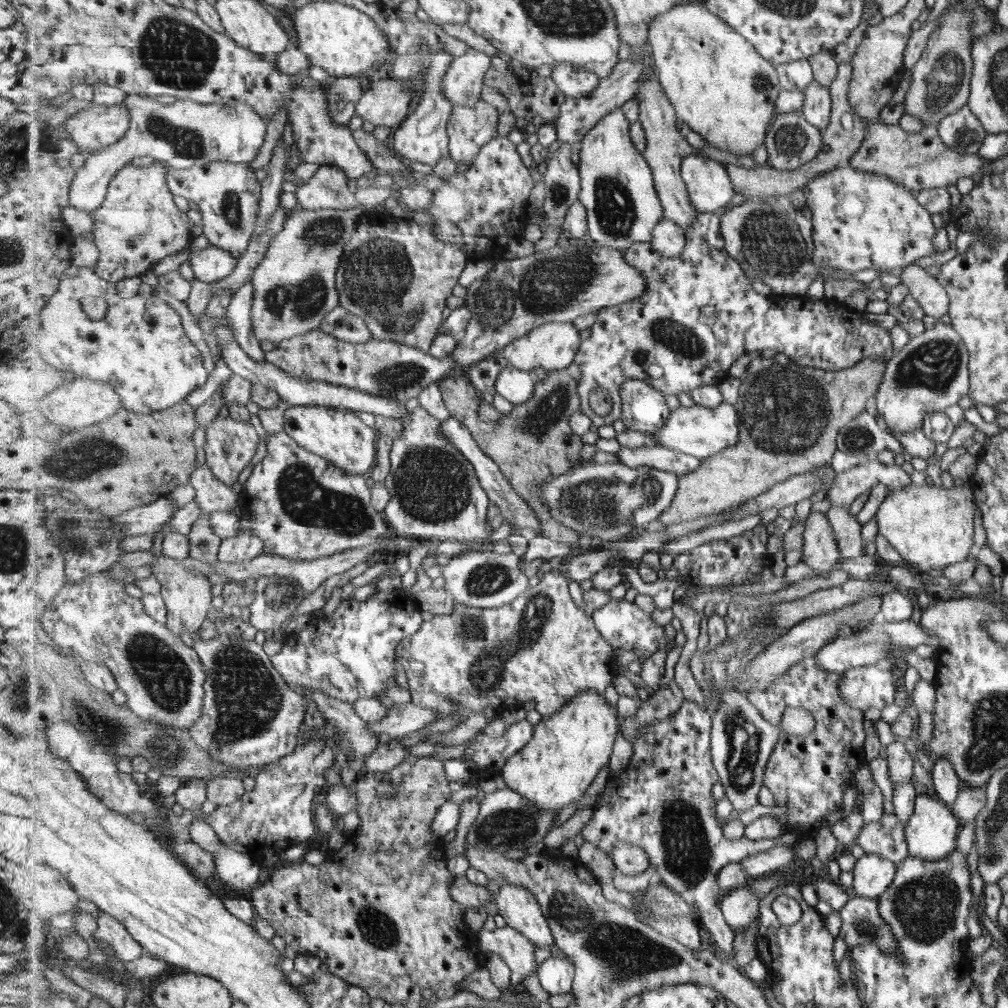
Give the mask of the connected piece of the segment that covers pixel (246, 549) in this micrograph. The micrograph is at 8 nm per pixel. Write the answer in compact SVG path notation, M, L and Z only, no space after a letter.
M251 529L241 530L233 538L222 540L219 551L220 562L241 563L264 554L264 542Z

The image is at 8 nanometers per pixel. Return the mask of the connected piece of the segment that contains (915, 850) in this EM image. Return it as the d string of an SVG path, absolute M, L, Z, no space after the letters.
M918 790L914 798L913 814L904 823L904 839L907 840L908 856L919 858L923 862L937 862L947 857L955 848L955 834L957 834L957 818L941 804L927 796L921 796Z

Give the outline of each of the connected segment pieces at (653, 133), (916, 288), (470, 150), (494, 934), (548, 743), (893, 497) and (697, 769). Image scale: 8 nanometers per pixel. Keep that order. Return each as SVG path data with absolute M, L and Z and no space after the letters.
M657 75L648 79L648 82L640 89L637 101L640 109L638 121L643 124L646 140L648 141L647 149L643 154L652 168L654 184L664 206L665 217L668 220L673 220L680 228L687 230L701 214L693 203L687 183L685 183L681 174L685 158L695 154L695 148L681 134L676 108L668 100Z
M914 263L903 266L901 284L907 287L907 294L917 301L924 315L939 320L940 316L947 311L949 306L947 293L936 278L928 274L925 269Z
M483 98L475 107L464 105L453 106L454 114L448 129L451 158L455 164L471 168L481 150L489 142L500 136L498 126L501 114L495 109L495 106L488 104Z
M507 925L492 931L481 928L475 933L475 949L482 955L497 954L510 969L511 988L521 984L529 972L537 971L536 946L523 933Z
M585 689L560 713L543 717L536 725L533 740L510 757L501 776L507 788L529 798L539 809L565 808L581 798L595 776L609 764L619 734L619 710L609 706L597 689Z
M929 481L924 485L913 483L889 491L873 515L877 533L897 551L910 567L919 567L922 574L941 570L963 562L973 546L973 496L966 485L959 488L937 487Z
M687 701L681 706L679 713L675 716L668 717L667 719L653 720L645 726L641 726L639 730L639 736L633 740L632 747L633 753L628 762L628 766L619 774L617 777L610 776L605 787L605 791L599 798L596 800L595 804L595 814L589 824L583 828L581 835L584 840L587 840L592 843L592 845L597 846L603 850L611 858L611 849L613 846L619 843L619 841L631 842L633 845L637 844L641 846L649 859L651 859L651 864L656 872L656 878L661 880L663 885L667 885L675 891L675 893L681 893L685 897L685 901L689 901L693 908L695 908L701 922L707 930L712 934L715 944L723 950L725 958L729 958L727 962L733 962L735 965L735 946L733 944L738 939L738 930L734 929L732 926L729 926L729 923L725 920L724 911L721 910L721 901L719 903L719 888L723 889L720 884L720 878L722 877L722 870L731 863L739 863L749 857L753 853L767 851L773 849L775 846L781 844L780 840L777 839L766 839L759 841L751 841L745 838L740 839L737 842L729 841L725 838L721 826L718 824L717 812L715 812L715 800L716 796L713 792L713 789L716 788L717 781L720 780L720 774L717 772L715 759L712 756L712 728L713 728L713 714L710 711L707 711L706 708L697 706L695 702Z

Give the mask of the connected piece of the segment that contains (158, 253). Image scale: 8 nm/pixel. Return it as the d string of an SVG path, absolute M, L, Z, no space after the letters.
M159 162L143 167L128 165L121 169L109 184L104 203L98 210L93 211L91 216L94 219L93 241L100 250L100 260L93 270L109 282L139 277L151 271L165 256L177 254L183 248L188 248L193 238L189 218L175 206L173 194L167 183L167 171Z

